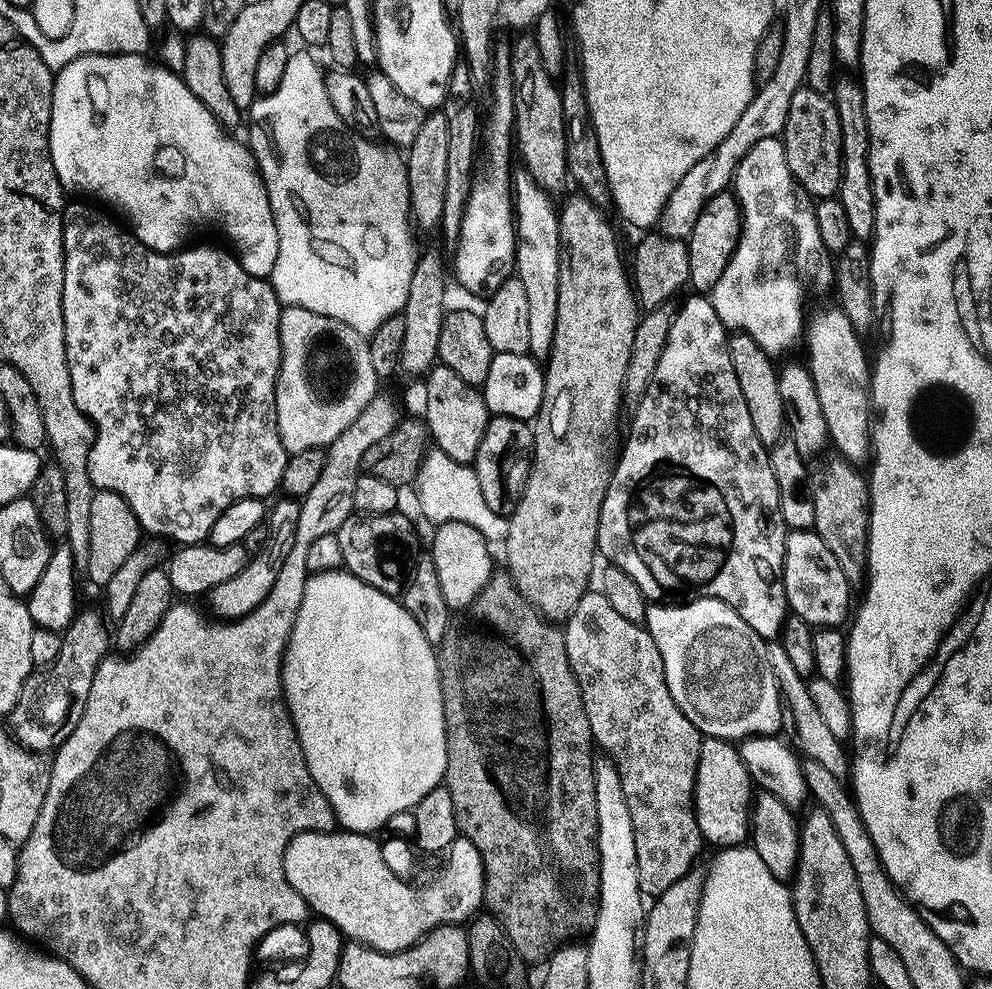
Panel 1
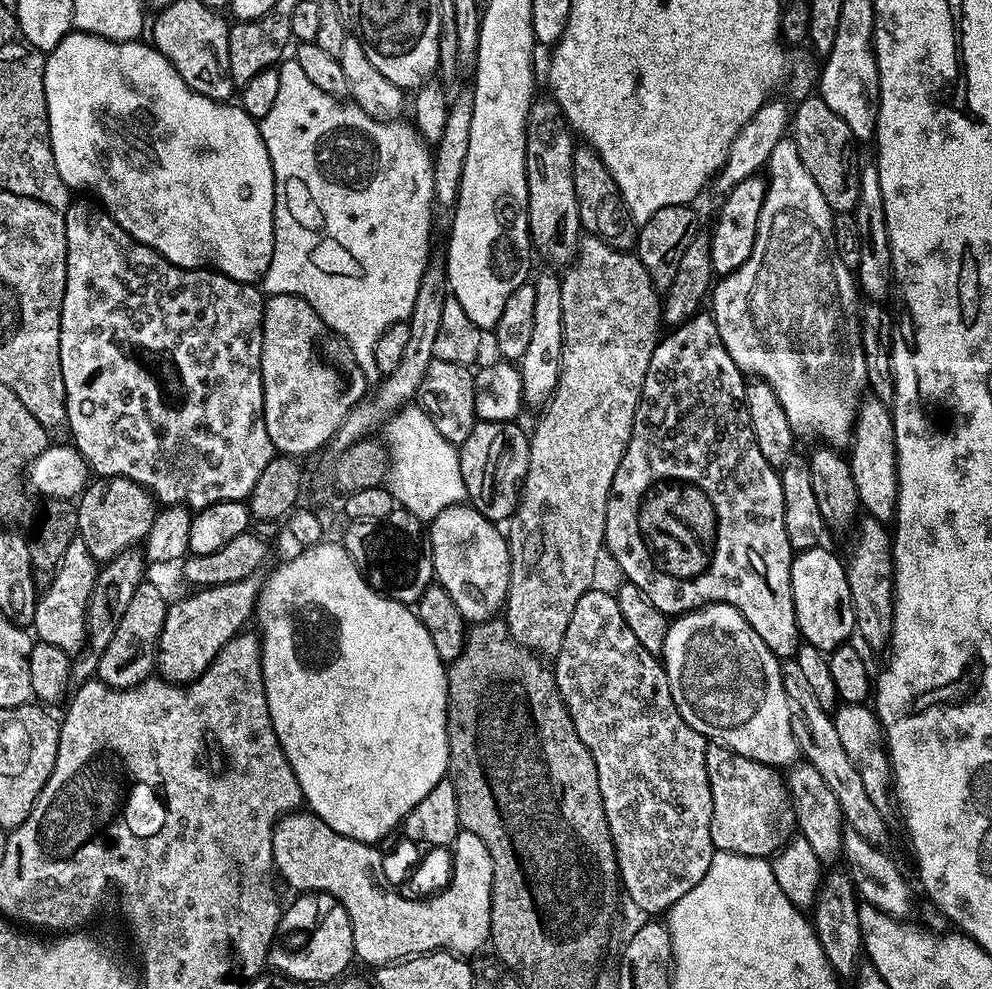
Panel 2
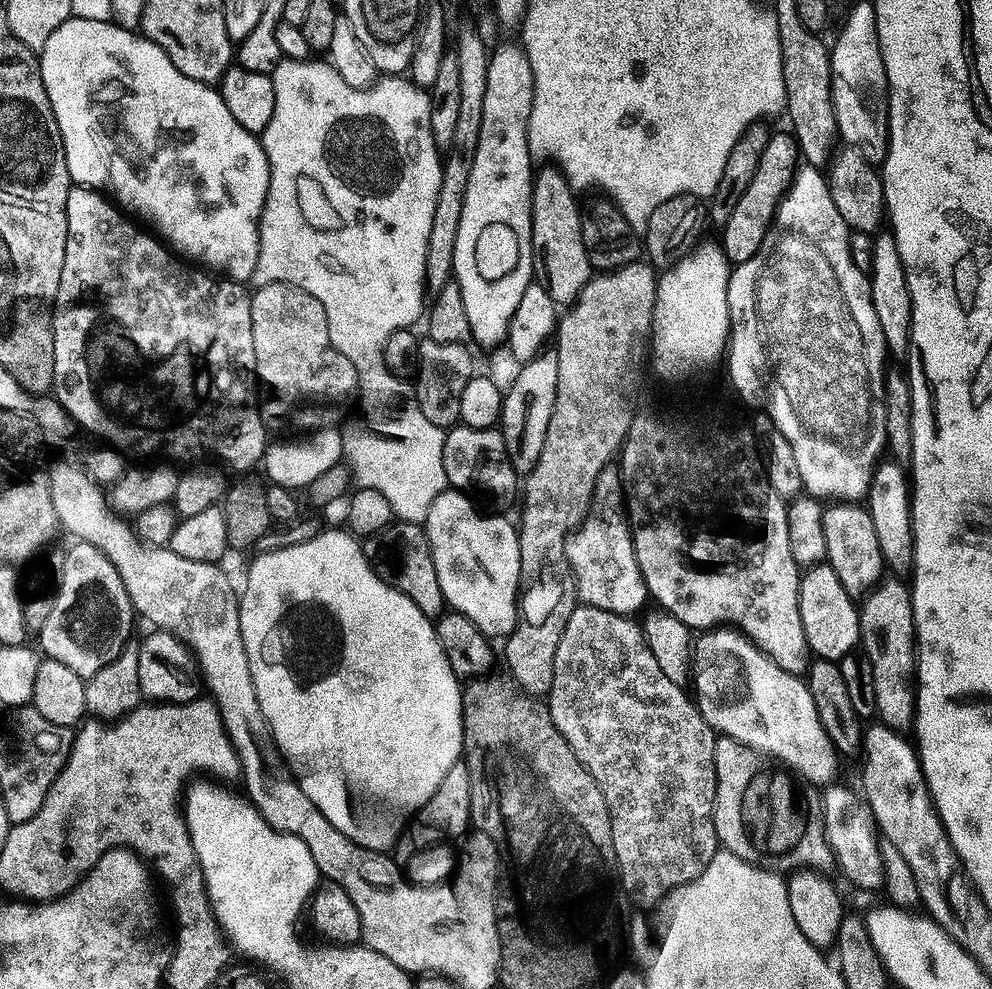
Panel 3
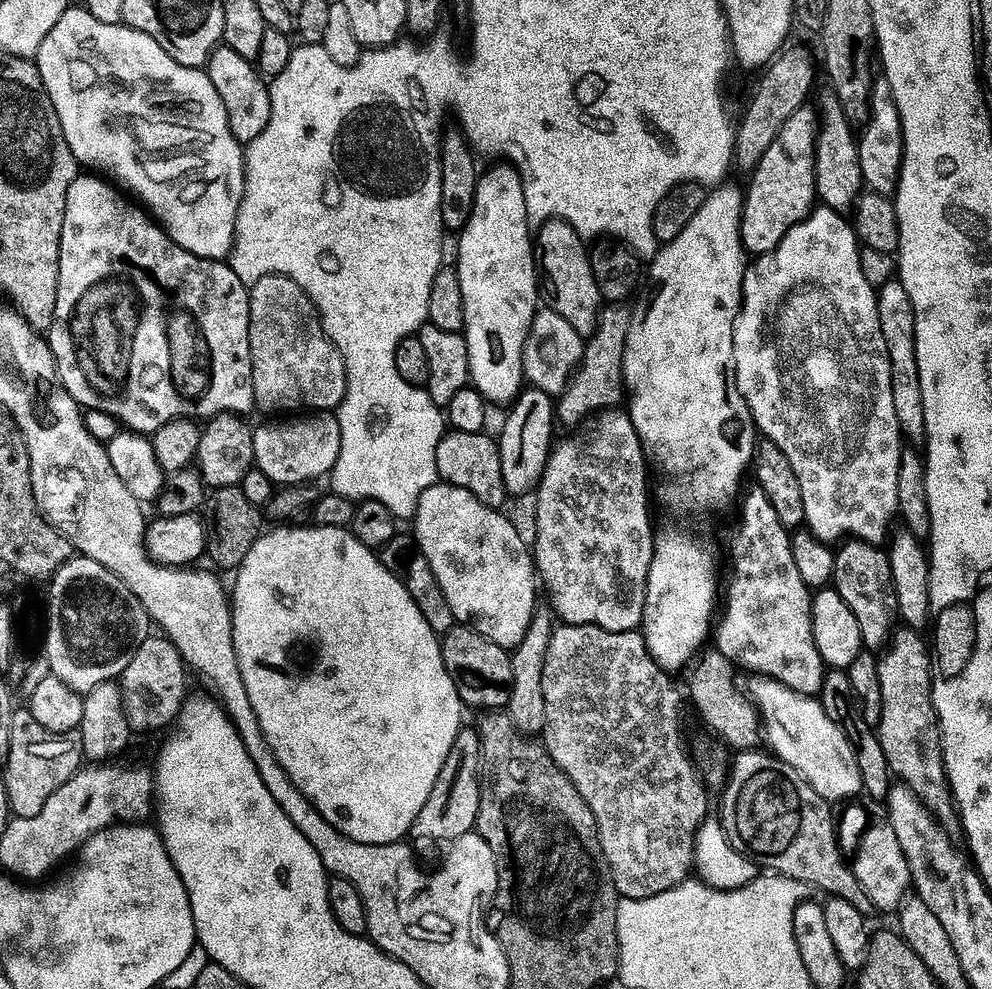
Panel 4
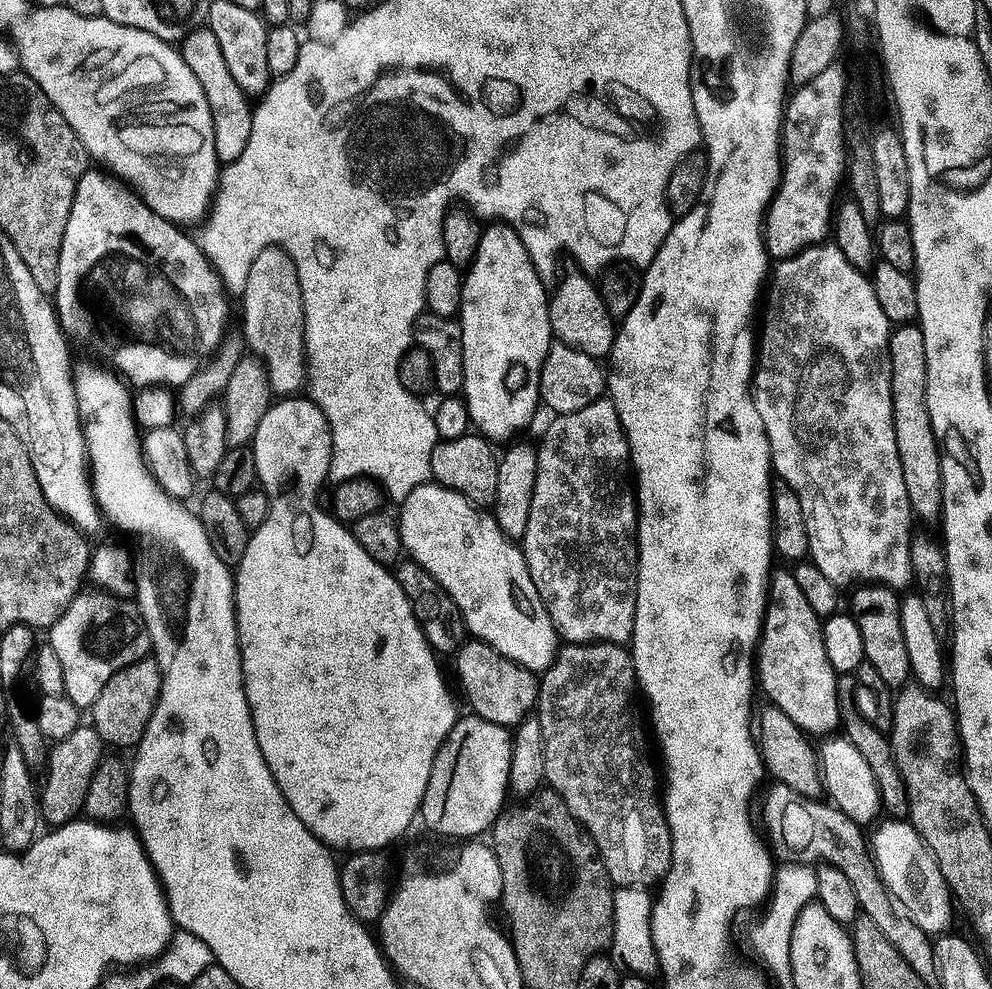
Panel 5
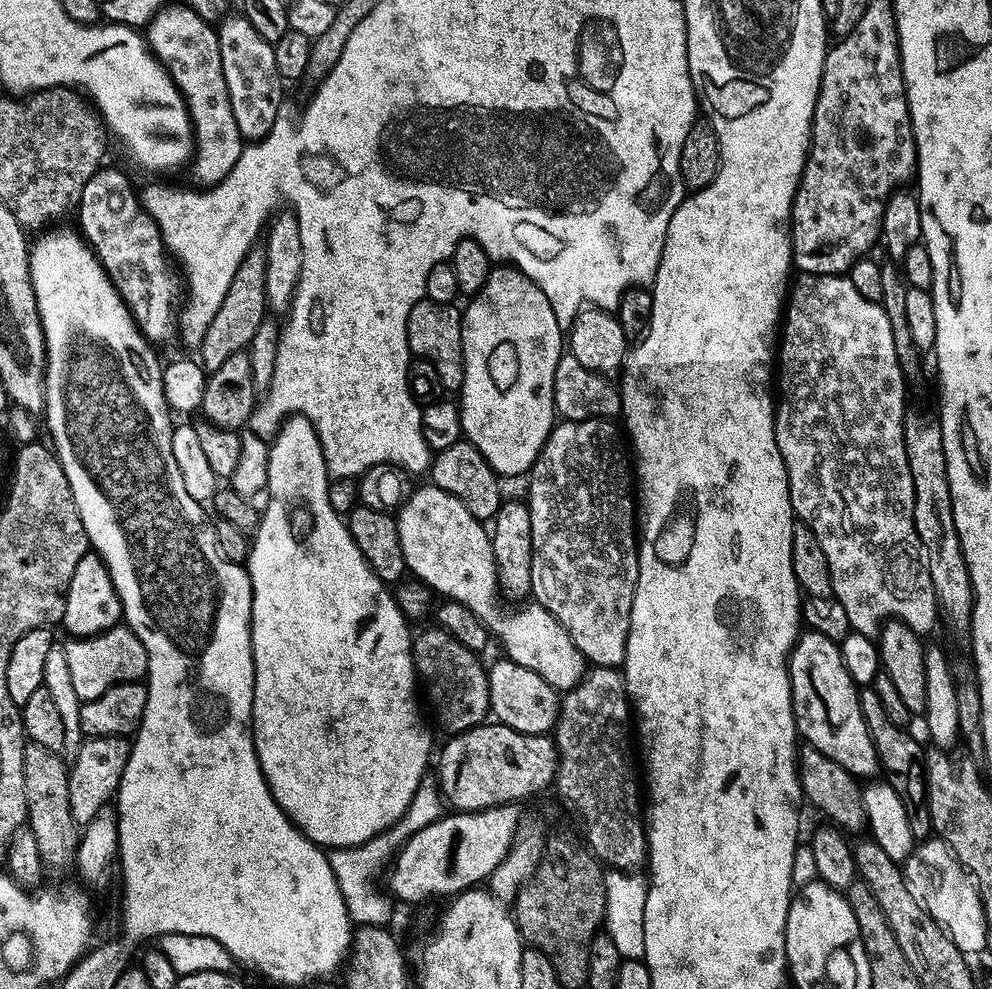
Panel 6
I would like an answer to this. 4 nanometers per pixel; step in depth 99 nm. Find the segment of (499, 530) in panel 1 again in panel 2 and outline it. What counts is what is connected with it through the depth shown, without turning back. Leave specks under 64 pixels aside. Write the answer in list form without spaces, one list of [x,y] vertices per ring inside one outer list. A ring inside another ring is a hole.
[[[409,406],[389,420],[387,447],[391,453],[390,491],[403,511],[430,524],[437,516],[454,507],[461,507],[468,500],[459,449],[450,443],[434,426],[423,408]]]

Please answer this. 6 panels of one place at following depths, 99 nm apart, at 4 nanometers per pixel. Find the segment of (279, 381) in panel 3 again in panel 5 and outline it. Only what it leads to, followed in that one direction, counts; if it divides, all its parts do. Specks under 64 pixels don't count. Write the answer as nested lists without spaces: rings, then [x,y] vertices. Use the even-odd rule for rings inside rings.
[[[269,250],[263,252],[254,263],[248,280],[242,286],[244,292],[244,340],[251,351],[259,357],[268,371],[273,393],[280,398],[292,398],[305,391],[310,372],[306,367],[306,341],[302,331],[304,327],[304,296],[300,293],[300,279],[294,262],[283,251]]]

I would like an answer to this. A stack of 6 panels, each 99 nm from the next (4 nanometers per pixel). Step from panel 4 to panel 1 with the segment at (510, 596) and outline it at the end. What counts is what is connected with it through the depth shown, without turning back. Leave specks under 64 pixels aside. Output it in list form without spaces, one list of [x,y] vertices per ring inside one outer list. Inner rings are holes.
[[[442,524],[435,529],[435,532],[436,541],[432,544],[430,558],[438,570],[438,579],[442,582],[442,594],[446,594],[449,608],[466,609],[492,581],[494,569],[492,569],[490,543],[478,530],[464,524]]]

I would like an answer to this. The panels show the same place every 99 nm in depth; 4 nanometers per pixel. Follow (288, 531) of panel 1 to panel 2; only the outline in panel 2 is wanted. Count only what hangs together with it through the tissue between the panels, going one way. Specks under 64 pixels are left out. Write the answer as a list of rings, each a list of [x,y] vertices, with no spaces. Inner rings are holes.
[[[257,574],[245,581],[217,588],[197,591],[193,600],[180,600],[171,605],[162,630],[160,646],[156,651],[155,667],[169,684],[193,684],[217,660],[222,649],[241,635],[248,623],[253,623],[256,607],[260,604],[260,592],[264,589],[265,577]]]

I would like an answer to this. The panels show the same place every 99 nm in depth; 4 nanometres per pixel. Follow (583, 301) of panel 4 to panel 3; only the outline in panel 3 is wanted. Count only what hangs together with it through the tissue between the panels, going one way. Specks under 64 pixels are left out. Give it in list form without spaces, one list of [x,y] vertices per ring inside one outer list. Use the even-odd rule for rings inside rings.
[[[546,166],[535,175],[532,185],[532,254],[542,262],[538,276],[545,290],[558,306],[571,306],[586,290],[594,269],[582,242],[582,204],[568,185],[564,173],[556,166]]]

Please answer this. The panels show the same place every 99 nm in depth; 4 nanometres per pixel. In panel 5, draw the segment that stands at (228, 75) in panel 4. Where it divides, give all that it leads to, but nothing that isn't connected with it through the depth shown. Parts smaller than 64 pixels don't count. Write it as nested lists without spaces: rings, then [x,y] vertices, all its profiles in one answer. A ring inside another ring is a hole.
[[[210,30],[204,32],[189,31],[187,40],[182,44],[182,55],[186,66],[198,78],[211,104],[212,117],[216,126],[216,149],[221,163],[230,166],[242,158],[246,146],[252,137],[253,105],[248,105],[249,93],[234,82],[234,74],[230,74],[230,66],[226,66],[226,58],[222,55],[222,46],[218,46],[218,38]]]

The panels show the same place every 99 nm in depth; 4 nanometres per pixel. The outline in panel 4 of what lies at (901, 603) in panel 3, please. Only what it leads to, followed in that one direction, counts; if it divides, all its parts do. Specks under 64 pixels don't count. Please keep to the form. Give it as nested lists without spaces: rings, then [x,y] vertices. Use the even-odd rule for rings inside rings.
[[[900,626],[893,631],[887,648],[879,657],[880,665],[876,668],[876,680],[880,683],[880,728],[878,735],[882,742],[882,750],[886,750],[886,762],[890,762],[893,777],[900,776],[903,783],[932,811],[933,816],[952,830],[958,824],[958,809],[952,799],[952,787],[948,784],[948,775],[944,765],[944,747],[940,737],[940,719],[936,717],[932,701],[932,669],[934,656],[924,645],[922,636],[911,628]]]

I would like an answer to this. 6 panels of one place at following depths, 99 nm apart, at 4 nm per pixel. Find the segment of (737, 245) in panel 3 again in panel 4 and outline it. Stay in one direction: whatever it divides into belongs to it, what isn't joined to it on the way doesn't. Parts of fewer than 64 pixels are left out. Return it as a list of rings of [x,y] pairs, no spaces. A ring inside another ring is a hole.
[[[800,108],[785,122],[761,164],[751,173],[752,185],[746,188],[740,233],[745,252],[753,257],[769,256],[788,231],[807,220],[817,207],[816,136],[820,122],[817,113],[810,109]]]

